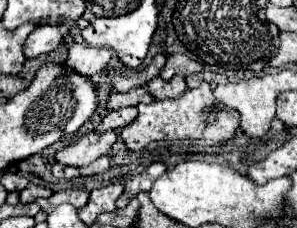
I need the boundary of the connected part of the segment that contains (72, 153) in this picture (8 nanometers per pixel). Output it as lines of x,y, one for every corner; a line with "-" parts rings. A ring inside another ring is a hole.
88,131
80,137
80,141
76,145
64,147
60,149
54,159
62,165
70,165
70,167
86,167
90,163
94,163
98,157
106,155
106,151
114,145
116,141
116,133
114,131
106,131
106,133
94,133

